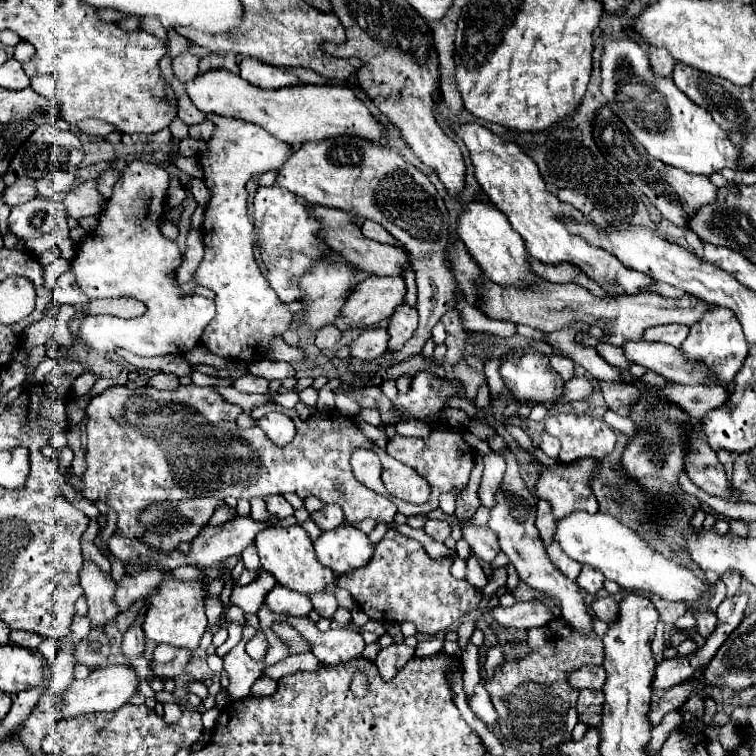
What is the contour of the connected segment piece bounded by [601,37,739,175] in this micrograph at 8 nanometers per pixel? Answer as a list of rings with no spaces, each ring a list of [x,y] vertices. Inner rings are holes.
[[[603,37],[601,93],[611,111],[653,159],[697,175],[711,175],[723,167],[735,169],[739,151],[711,115],[687,99],[671,77],[653,73],[649,51],[629,37]]]

